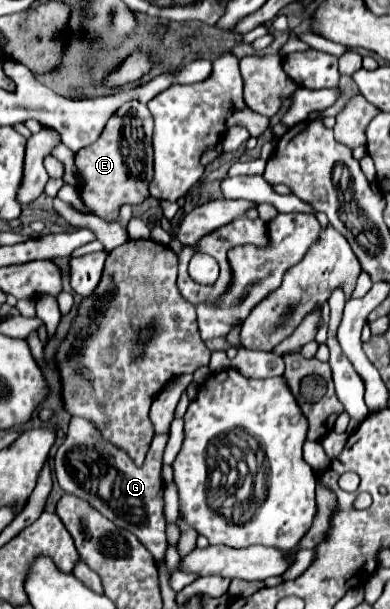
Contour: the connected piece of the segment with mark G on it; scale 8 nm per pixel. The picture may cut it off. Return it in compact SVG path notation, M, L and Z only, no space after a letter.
M73 417L67 437L55 453L55 473L61 489L89 501L115 525L137 535L137 539L149 549L157 563L165 559L169 545L163 519L163 483L159 479L165 443L165 435L155 435L143 467L135 467L127 453L107 443L89 421Z

